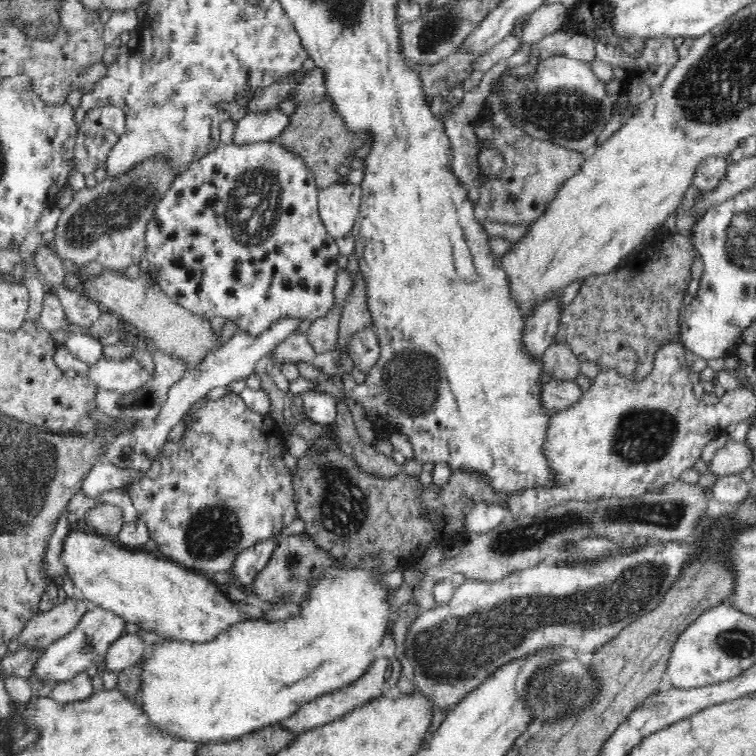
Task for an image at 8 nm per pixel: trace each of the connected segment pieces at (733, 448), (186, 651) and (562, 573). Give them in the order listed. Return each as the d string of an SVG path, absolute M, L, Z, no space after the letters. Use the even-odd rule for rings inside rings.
M728 439L725 445L716 450L709 466L716 476L740 474L744 468L754 464L754 449L748 441Z
M370 552L366 556L362 556L356 562L346 562L342 558L333 558L332 564L320 572L318 576L312 576L308 579L308 586L302 590L304 592L304 600L300 602L300 614L298 616L287 615L286 618L249 618L244 622L236 622L232 624L228 630L220 632L214 640L206 642L189 642L189 641L174 641L165 640L165 642L158 642L150 647L143 655L144 670L142 670L142 686L139 693L139 700L145 706L146 715L164 731L174 733L178 737L184 737L186 740L196 741L196 743L225 743L232 739L237 739L239 736L253 733L269 727L274 723L280 723L283 720L294 716L296 712L300 711L306 704L318 701L322 696L332 695L339 691L344 691L348 686L354 682L358 682L364 674L368 672L368 668L374 664L376 656L374 652L382 646L384 638L390 634L391 625L395 623L398 618L398 606L392 600L394 598L394 588L388 584L388 580L380 580L380 576L384 576L386 572L386 558L380 556L380 552Z
M698 536L691 542L674 542L673 540L670 542L653 541L653 543L640 546L638 552L634 552L634 555L627 555L626 560L610 560L610 564L598 564L598 568L550 568L548 564L568 564L568 562L558 562L558 560L555 561L551 559L550 562L541 562L538 567L513 573L507 578L496 580L495 582L488 583L482 582L482 580L465 579L460 587L455 588L452 601L447 606L422 610L416 620L411 624L407 634L407 640L404 643L404 655L412 664L413 680L416 681L416 676L424 676L424 678L436 678L436 680L448 680L448 682L470 679L478 679L482 682L495 671L495 668L506 664L516 657L527 655L536 649L558 647L560 655L567 652L571 655L575 652L592 652L594 648L604 646L608 641L614 640L614 638L616 638L628 624L632 624L636 618L640 619L640 616L645 612L657 607L657 604L662 600L662 592L664 592L666 588L670 588L670 584L674 582L674 576L678 578L678 574L680 574L680 570L682 570L682 566L686 564L686 561L692 560L698 543Z

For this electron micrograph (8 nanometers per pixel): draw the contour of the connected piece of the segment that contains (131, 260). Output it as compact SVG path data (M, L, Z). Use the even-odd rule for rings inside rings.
M169 154L138 161L126 172L113 177L107 174L96 186L73 193L72 202L61 209L54 239L47 246L68 268L79 274L90 262L119 273L132 264L140 265L146 259L146 229L177 176L174 160Z

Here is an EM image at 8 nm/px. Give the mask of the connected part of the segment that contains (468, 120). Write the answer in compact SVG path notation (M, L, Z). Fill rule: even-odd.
M519 44L518 50L507 56L506 58L501 58L496 61L486 72L483 73L483 78L472 88L466 92L464 98L458 99L455 108L452 112L445 112L444 123L446 125L446 133L451 141L452 148L452 169L454 173L458 175L458 179L464 183L466 186L470 186L478 176L478 159L479 159L479 149L476 146L476 136L473 133L474 119L476 119L479 109L484 104L484 100L493 93L493 86L496 84L498 78L507 71L509 68L514 68L514 66L521 66L525 62L528 62L530 52L530 44L522 46Z

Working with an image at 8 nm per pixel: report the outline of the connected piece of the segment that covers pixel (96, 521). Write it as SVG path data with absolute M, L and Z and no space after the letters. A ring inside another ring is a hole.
M95 501L95 506L86 512L83 526L104 535L116 536L124 526L124 510L108 502Z

